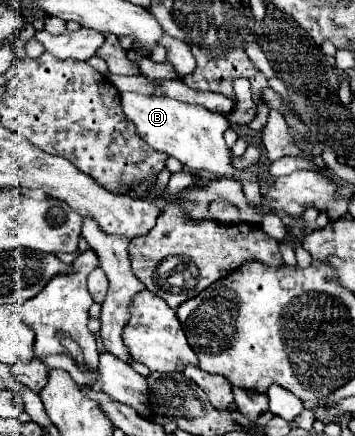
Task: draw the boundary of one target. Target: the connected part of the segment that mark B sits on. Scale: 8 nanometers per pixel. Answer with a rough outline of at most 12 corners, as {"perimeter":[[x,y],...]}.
{"perimeter":[[122,94],[148,146],[190,170],[240,178],[258,178],[230,166],[226,116],[168,96]]}

